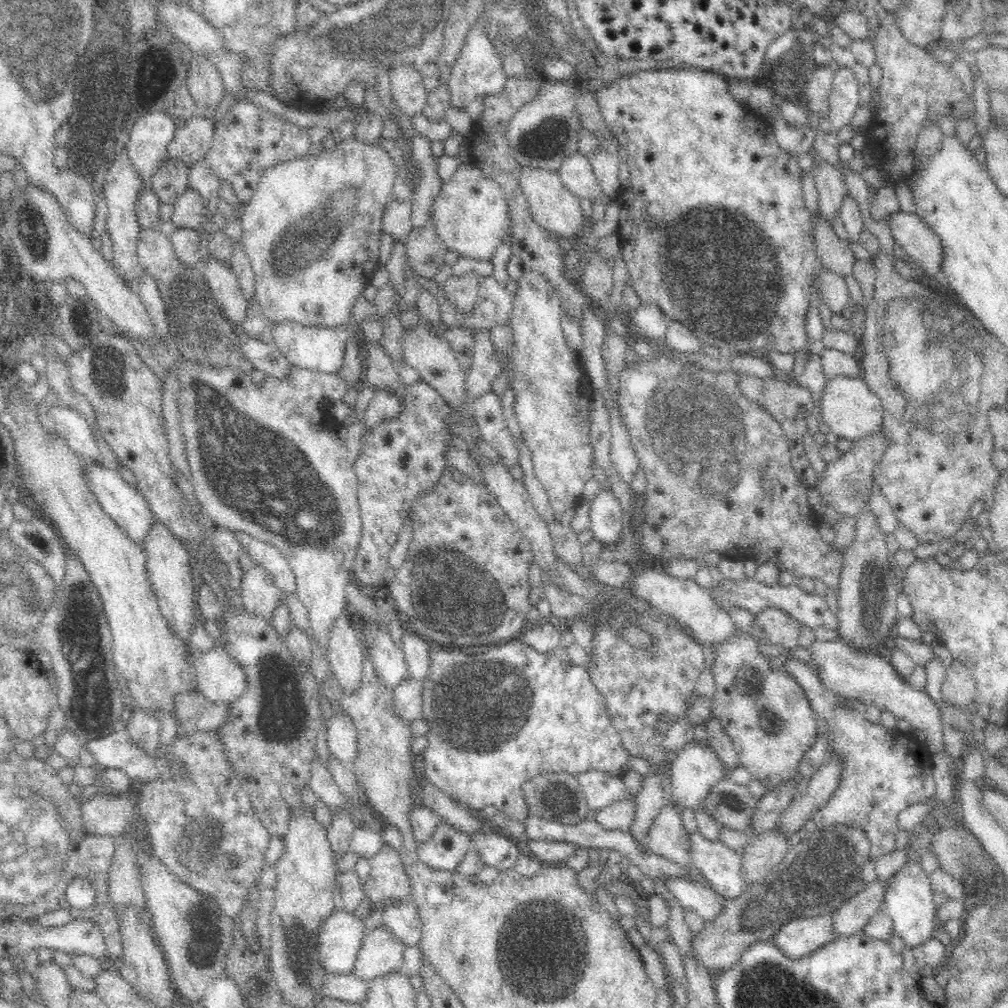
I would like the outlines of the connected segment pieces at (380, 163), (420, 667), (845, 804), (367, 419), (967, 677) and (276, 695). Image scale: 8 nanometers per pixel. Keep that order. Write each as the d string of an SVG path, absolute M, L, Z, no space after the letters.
M353 136L347 141L338 138L337 145L333 149L324 149L318 156L310 154L304 158L294 159L273 166L262 175L254 191L254 196L245 206L246 212L244 212L241 220L241 229L243 230L241 233L241 243L242 249L244 249L246 257L248 257L248 261L250 261L250 266L254 273L255 301L258 303L260 309L262 309L262 313L265 314L265 317L272 324L292 321L306 326L334 327L351 322L352 316L350 315L350 310L352 310L352 304L354 304L356 297L362 294L377 269L379 238L383 233L383 213L385 212L387 202L390 200L390 194L392 194L397 178L397 159L390 153L390 147L391 145L388 143L360 144L360 142L355 142Z
M405 627L400 647L408 676L423 682L430 666L430 647L428 647L426 640L418 636L415 631L408 632Z
M790 659L785 669L804 689L813 711L826 728L828 750L840 761L840 782L811 820L820 830L836 824L861 826L871 844L868 859L875 863L881 856L898 850L896 834L900 812L913 804L931 801L934 796L936 785L930 776L930 762L918 762L922 754L910 750L910 738L906 738L906 733L868 721L864 717L864 704L849 706L846 698L826 688L808 663Z
M376 389L374 398L364 402L362 424L374 429L378 424L398 417L402 398L386 389Z
M956 660L946 668L946 677L942 686L941 697L954 706L966 706L974 713L976 684L972 673Z
M230 609L224 616L227 628L224 645L229 655L244 669L247 688L236 702L229 705L229 719L215 733L221 738L227 762L241 779L262 826L266 827L270 838L283 838L288 830L290 814L294 814L302 803L302 788L310 782L310 760L314 758L316 734L321 726L319 686L306 665L296 661L284 647L269 620L258 615L250 617L246 610L238 613L238 610Z

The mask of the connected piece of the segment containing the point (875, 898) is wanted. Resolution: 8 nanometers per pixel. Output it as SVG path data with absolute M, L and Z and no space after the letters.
M874 880L872 884L863 885L859 894L848 898L843 905L829 916L831 920L831 942L836 940L848 940L852 938L856 932L863 930L868 922L876 915L876 912L883 907L884 894L886 891L887 882Z

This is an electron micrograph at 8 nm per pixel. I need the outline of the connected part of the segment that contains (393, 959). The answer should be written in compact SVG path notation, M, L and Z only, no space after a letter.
M380 925L363 936L361 950L350 973L366 982L401 968L405 945L396 940L386 927Z

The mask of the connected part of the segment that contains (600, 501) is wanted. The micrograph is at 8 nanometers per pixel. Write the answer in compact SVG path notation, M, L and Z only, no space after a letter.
M601 490L589 506L590 530L594 539L607 547L615 546L622 534L622 507L611 491Z

